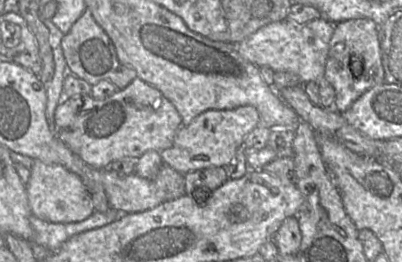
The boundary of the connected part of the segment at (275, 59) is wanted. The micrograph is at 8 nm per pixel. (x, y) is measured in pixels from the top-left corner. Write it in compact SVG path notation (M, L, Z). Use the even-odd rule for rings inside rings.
M325 18L304 24L289 20L274 22L261 27L236 45L236 48L242 58L258 67L269 67L274 72L288 72L296 75L302 82L302 86L311 81L317 82L320 90L319 106L334 109L336 93L333 86L325 80L325 65L335 24L337 23L332 23Z

